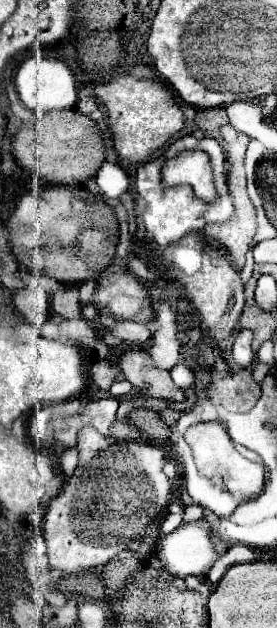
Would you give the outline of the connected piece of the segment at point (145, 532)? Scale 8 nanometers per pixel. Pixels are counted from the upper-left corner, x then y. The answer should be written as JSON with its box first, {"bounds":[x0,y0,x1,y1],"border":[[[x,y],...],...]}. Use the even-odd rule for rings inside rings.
{"bounds":[44,426,170,574],"border":[[[86,426],[78,432],[78,452],[80,452],[80,462],[78,462],[78,468],[74,472],[74,476],[68,480],[66,488],[50,502],[50,510],[46,514],[46,522],[44,522],[44,538],[46,538],[46,546],[48,546],[48,560],[50,560],[50,566],[64,572],[64,574],[82,574],[86,570],[94,570],[98,566],[104,566],[106,562],[110,562],[116,554],[120,554],[124,550],[126,544],[134,544],[134,542],[142,542],[146,538],[154,538],[158,536],[160,532],[160,522],[162,522],[162,516],[164,516],[164,510],[168,506],[168,494],[170,494],[170,482],[166,478],[166,474],[162,472],[164,468],[164,454],[160,448],[156,446],[148,446],[148,444],[138,444],[138,442],[122,442],[112,438],[112,436],[102,436],[98,434],[98,430],[94,430],[92,426]]]}

